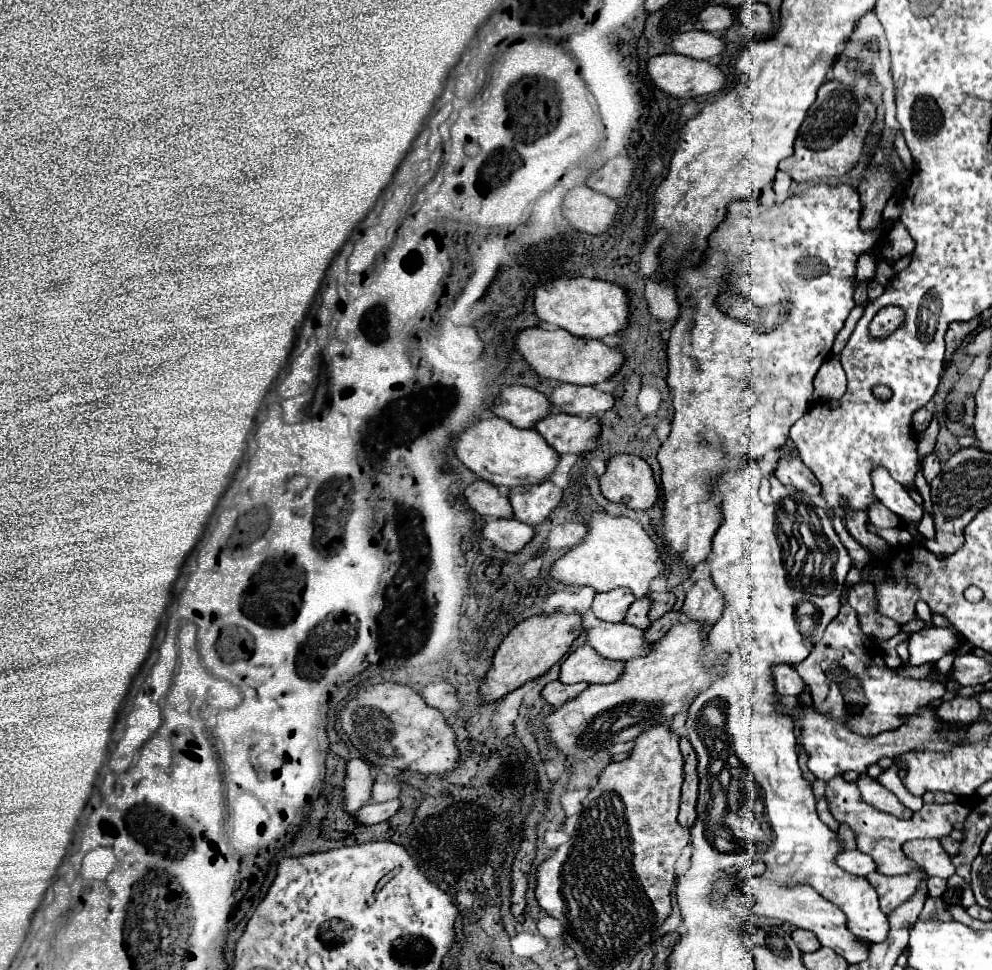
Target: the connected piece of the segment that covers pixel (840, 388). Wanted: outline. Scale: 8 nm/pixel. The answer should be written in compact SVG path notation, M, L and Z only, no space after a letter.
M829 358L819 372L815 374L813 386L813 399L819 400L838 400L845 394L847 388L847 377L840 361Z

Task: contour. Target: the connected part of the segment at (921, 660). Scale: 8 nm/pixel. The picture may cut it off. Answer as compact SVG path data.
M929 626L921 632L913 632L909 636L909 666L919 666L927 662L937 662L941 656L959 650L963 636L953 626L935 628Z

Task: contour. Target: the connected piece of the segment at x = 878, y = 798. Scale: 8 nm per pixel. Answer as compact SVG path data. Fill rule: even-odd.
M863 774L859 780L857 780L857 786L861 790L861 796L867 804L875 806L877 810L883 810L887 814L893 814L897 818L911 818L913 812L909 808L905 808L897 796L893 792L889 792L885 786L881 786L877 780L869 778L867 774Z

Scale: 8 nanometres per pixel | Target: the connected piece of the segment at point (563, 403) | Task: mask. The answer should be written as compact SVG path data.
M561 384L549 396L555 412L565 414L591 414L603 416L607 410L615 406L613 394L601 392L595 386L577 386L577 384Z

